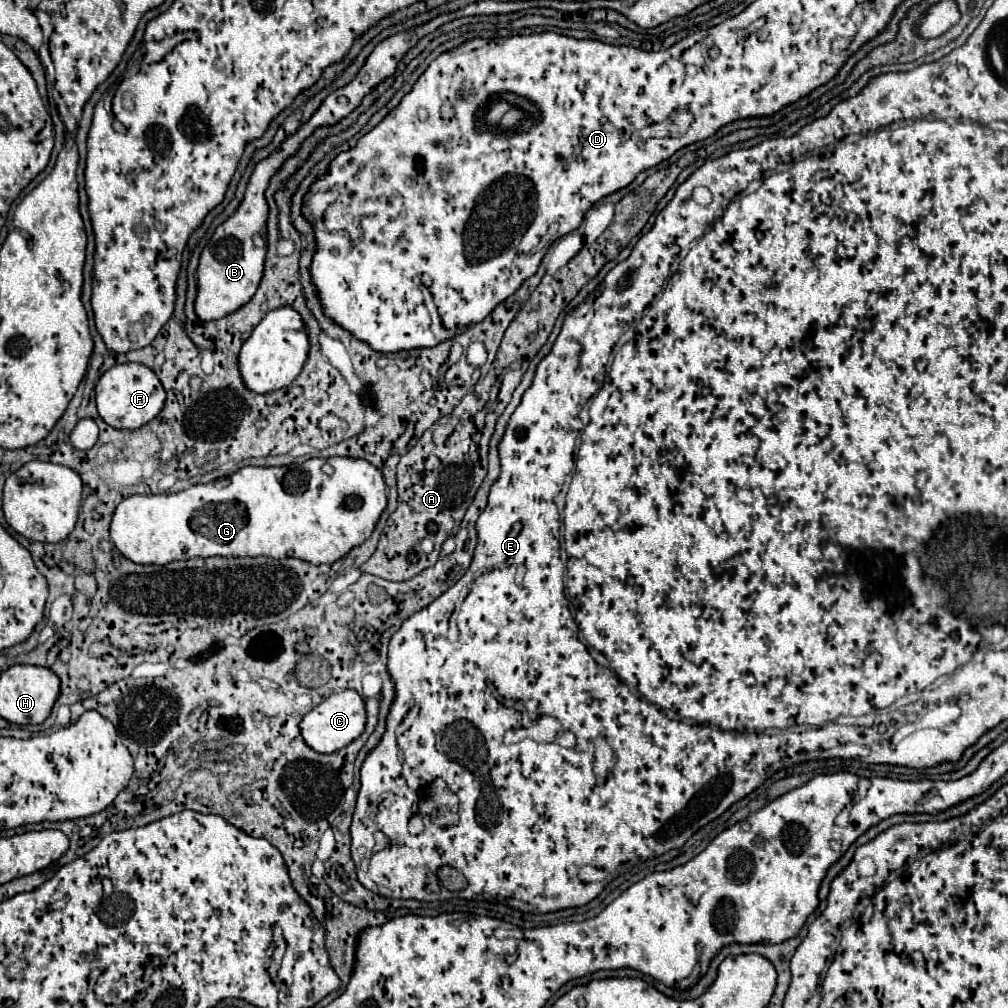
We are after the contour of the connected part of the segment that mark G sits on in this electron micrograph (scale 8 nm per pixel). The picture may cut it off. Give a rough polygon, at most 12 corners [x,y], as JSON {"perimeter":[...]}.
{"perimeter":[[361,458],[245,466],[125,498],[137,564],[209,556],[325,564],[387,506]]}

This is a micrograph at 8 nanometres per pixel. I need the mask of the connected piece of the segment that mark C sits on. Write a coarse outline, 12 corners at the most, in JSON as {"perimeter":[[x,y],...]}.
{"perimeter":[[347,688],[301,722],[321,754],[345,748],[365,730],[365,700]]}

